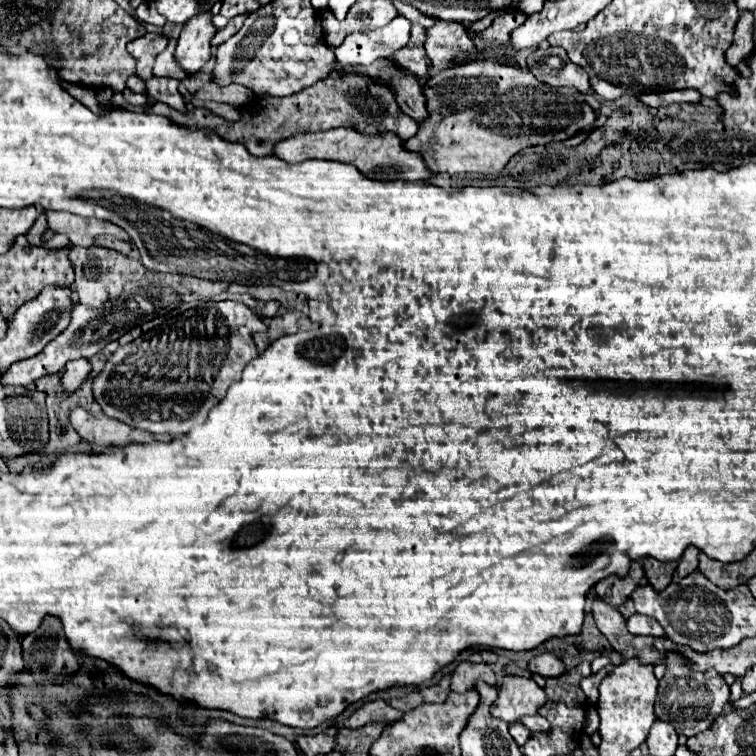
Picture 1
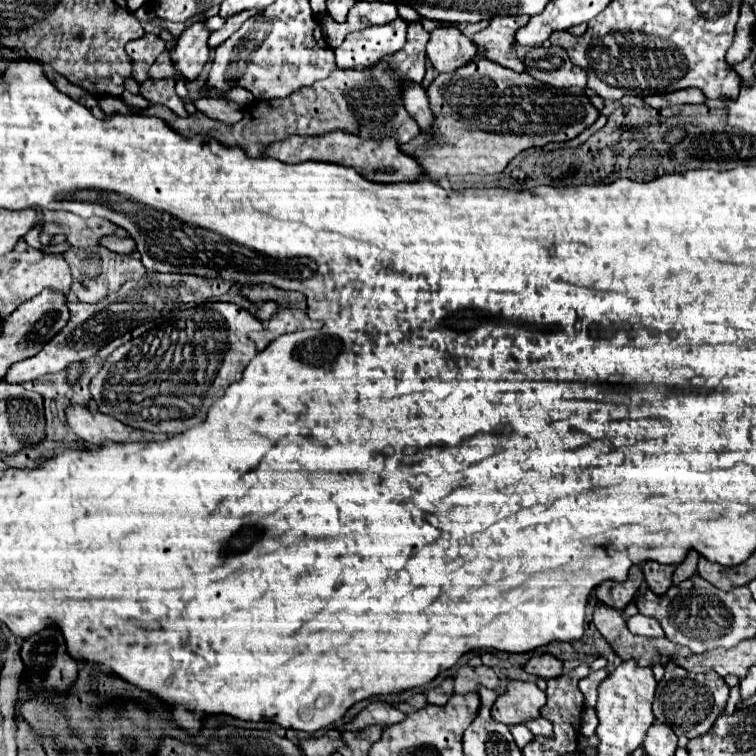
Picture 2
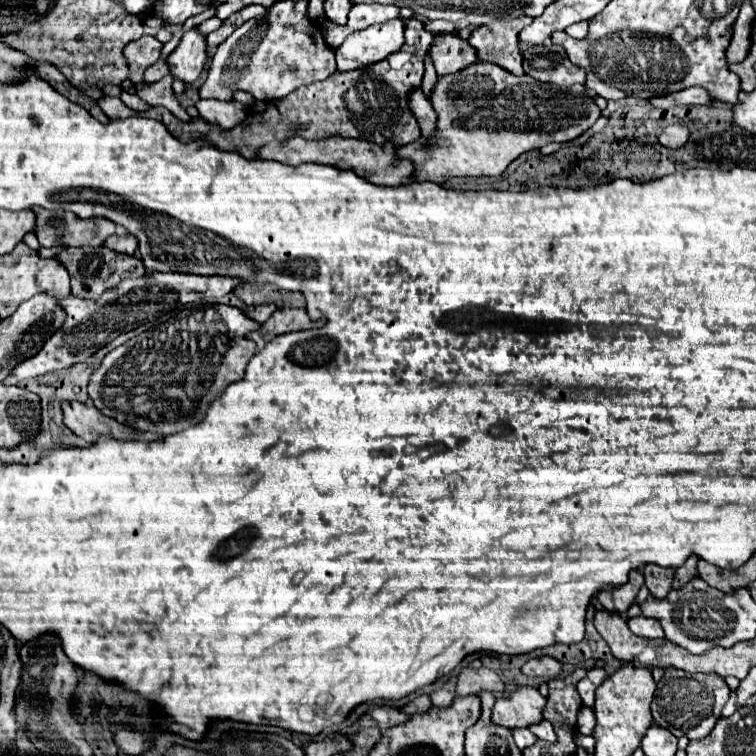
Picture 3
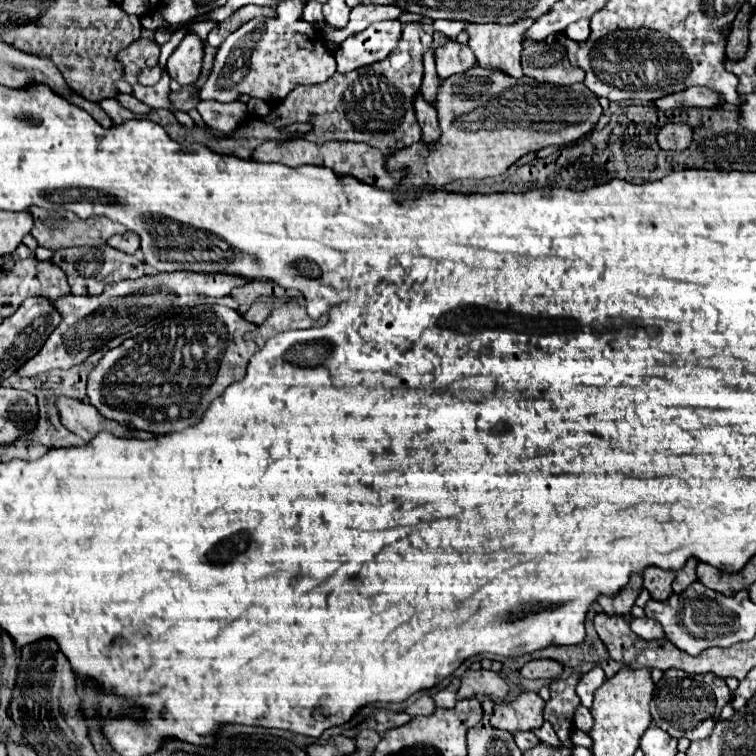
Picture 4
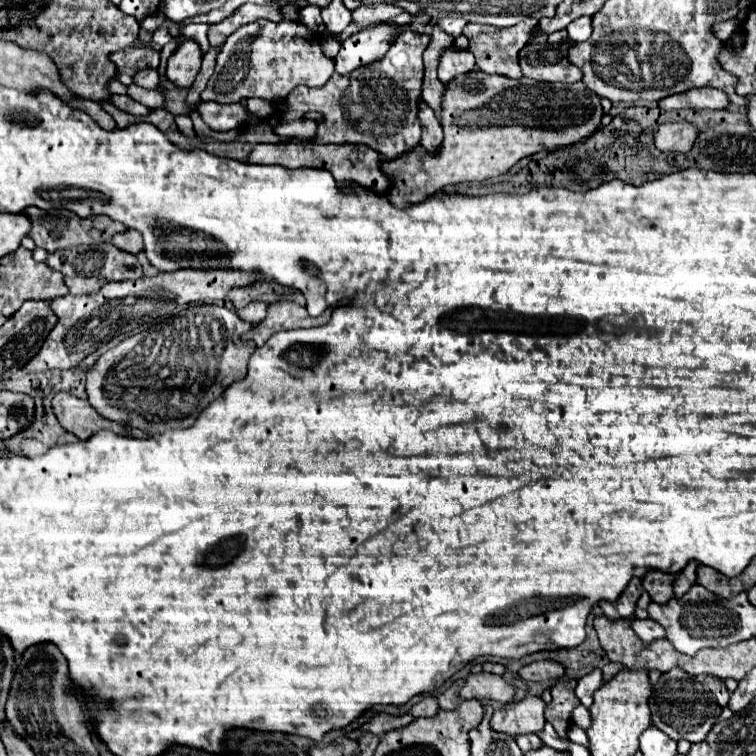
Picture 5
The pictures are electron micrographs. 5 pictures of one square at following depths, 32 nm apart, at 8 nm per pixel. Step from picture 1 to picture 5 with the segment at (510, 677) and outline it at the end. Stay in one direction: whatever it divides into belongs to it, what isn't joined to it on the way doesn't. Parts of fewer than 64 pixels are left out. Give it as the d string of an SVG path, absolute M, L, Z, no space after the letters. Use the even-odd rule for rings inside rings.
M526 696L524 700L512 702L508 708L494 712L490 724L492 730L506 732L510 736L540 732L544 728L544 700L538 696Z

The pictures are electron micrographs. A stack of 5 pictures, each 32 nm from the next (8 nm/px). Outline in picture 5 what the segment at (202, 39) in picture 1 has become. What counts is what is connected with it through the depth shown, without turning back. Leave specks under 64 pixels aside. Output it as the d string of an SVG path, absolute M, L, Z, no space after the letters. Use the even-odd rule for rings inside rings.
M186 38L168 58L166 76L180 88L190 88L196 80L196 74L200 72L200 64L202 64L202 50L198 42Z

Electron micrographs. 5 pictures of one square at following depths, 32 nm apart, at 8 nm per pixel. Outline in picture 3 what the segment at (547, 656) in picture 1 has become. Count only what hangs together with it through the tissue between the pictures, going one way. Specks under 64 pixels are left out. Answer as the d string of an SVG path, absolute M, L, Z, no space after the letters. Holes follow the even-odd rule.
M542 656L542 658L532 658L522 666L522 672L528 676L538 676L538 678L558 678L562 674L562 664L556 658Z

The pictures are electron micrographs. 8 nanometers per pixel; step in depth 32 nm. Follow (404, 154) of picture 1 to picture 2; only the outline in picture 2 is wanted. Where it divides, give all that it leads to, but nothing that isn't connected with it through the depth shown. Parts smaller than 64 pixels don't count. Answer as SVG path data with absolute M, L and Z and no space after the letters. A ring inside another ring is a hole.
M340 130L328 132L324 136L290 136L288 140L274 142L266 150L266 156L272 156L286 164L298 164L306 160L336 162L336 164L356 168L364 178L372 182L416 182L420 176L424 176L424 170L418 164L418 160L414 156L400 152L400 144L392 136L376 140L376 138L362 138Z

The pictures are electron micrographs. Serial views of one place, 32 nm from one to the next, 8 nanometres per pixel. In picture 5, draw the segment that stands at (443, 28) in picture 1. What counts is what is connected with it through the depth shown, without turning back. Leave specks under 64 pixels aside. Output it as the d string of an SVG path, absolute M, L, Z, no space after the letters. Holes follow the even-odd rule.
M454 44L446 46L438 58L438 78L444 84L450 82L452 78L456 78L458 74L466 74L474 68L476 68L474 54L468 48L458 50Z

